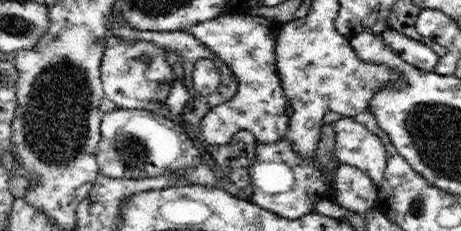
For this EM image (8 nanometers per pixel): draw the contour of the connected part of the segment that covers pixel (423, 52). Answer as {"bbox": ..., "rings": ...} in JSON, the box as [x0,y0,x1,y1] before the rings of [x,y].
{"bbox":[381,28,440,72],"rings":[[[387,28],[381,33],[381,37],[393,51],[403,57],[403,60],[415,65],[421,71],[433,72],[435,66],[439,64],[440,56],[430,46],[409,38],[395,29]]]}

